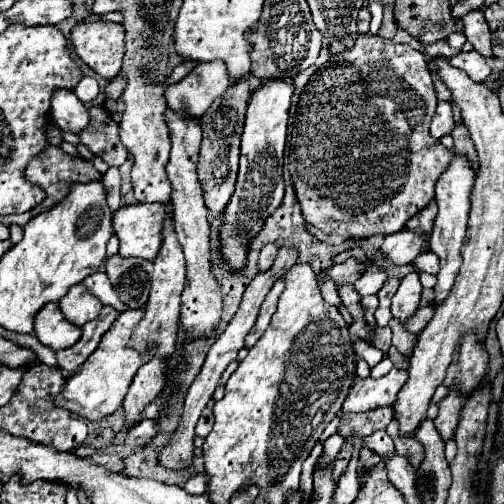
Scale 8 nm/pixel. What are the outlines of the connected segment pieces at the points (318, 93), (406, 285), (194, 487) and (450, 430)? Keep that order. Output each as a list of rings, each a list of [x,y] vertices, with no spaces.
[[[359,35],[351,49],[329,57],[327,63],[323,63],[315,71],[315,75],[309,79],[309,83],[305,85],[305,89],[299,97],[295,121],[293,121],[291,133],[289,133],[289,173],[291,173],[293,185],[295,185],[297,201],[301,205],[305,221],[309,225],[329,233],[329,235],[343,235],[343,237],[355,239],[355,241],[377,235],[377,233],[389,235],[389,233],[401,231],[405,227],[407,219],[413,217],[417,211],[421,211],[435,197],[435,183],[453,159],[453,151],[445,149],[441,145],[441,141],[437,141],[429,135],[429,123],[431,123],[431,117],[435,113],[435,105],[437,105],[437,95],[435,95],[435,89],[433,89],[427,59],[421,51],[413,49],[411,45],[393,43],[391,39],[383,39],[379,35]]]
[[[409,273],[407,277],[403,277],[401,287],[397,289],[397,293],[393,297],[393,303],[391,303],[393,317],[399,319],[399,323],[405,323],[419,309],[421,289],[423,287],[419,283],[419,275],[417,273]]]
[[[203,471],[195,473],[187,483],[185,483],[185,491],[191,495],[201,495],[207,491],[207,475]]]
[[[451,389],[449,397],[445,397],[439,403],[439,417],[435,419],[435,427],[441,433],[443,439],[449,439],[455,435],[455,427],[459,423],[459,413],[463,407],[463,397],[459,391]]]

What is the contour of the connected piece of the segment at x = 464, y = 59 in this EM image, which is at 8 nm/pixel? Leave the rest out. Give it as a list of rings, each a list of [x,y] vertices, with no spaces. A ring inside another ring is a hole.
[[[471,51],[471,53],[459,53],[449,63],[453,67],[465,71],[477,83],[483,83],[487,79],[487,61],[479,53],[475,53],[475,51]]]

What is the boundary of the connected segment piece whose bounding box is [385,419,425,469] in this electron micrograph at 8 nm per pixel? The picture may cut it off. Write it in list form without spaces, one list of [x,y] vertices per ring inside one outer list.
[[[393,419],[391,423],[389,423],[389,427],[385,429],[391,437],[393,437],[393,441],[395,441],[395,451],[397,451],[397,455],[403,455],[403,457],[407,457],[409,459],[409,463],[415,467],[415,469],[419,469],[419,465],[423,463],[423,459],[425,459],[425,451],[423,451],[423,445],[415,439],[415,437],[399,437],[399,431],[397,431],[397,421]]]

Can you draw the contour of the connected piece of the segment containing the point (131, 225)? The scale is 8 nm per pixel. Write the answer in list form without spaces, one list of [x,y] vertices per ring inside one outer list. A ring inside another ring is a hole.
[[[161,203],[125,205],[113,215],[113,233],[119,237],[121,257],[155,259],[161,247],[161,223],[167,207]]]

